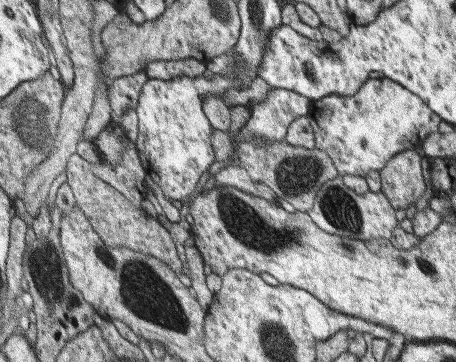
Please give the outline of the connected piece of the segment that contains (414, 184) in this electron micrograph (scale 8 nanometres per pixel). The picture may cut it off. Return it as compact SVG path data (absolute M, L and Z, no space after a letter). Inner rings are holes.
M405 150L395 155L388 166L380 171L382 191L396 209L407 210L411 204L417 204L423 198L427 182L421 162L423 158L417 150Z

